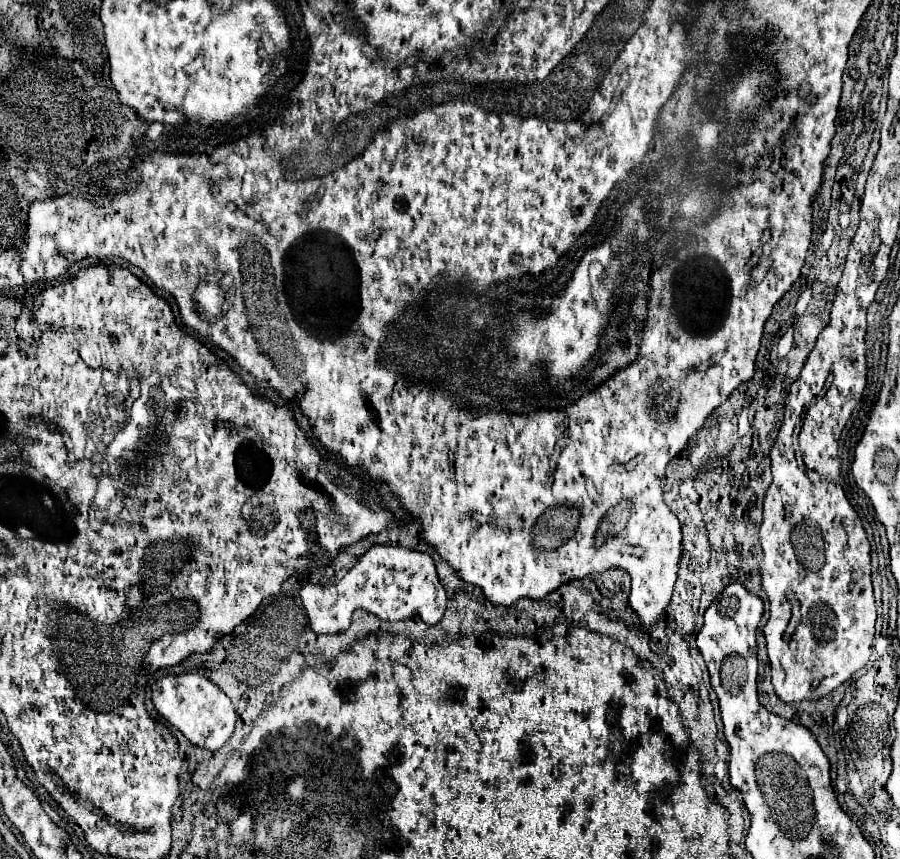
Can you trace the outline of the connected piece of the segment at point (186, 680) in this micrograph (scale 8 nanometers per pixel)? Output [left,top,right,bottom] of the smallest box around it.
[151,674,235,750]

